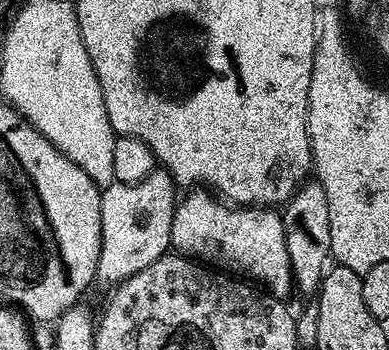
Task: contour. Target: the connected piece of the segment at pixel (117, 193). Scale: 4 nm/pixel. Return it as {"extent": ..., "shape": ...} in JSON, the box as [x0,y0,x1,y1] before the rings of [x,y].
{"extent":[96,169,178,285],"shape":[[[163,169],[152,171],[142,181],[137,183],[107,184],[100,192],[100,212],[102,213],[102,245],[100,257],[96,266],[96,279],[99,282],[119,285],[134,273],[146,269],[146,265],[154,265],[164,255],[169,254],[172,245],[172,222],[178,202],[178,184],[172,179],[172,174]]]}

